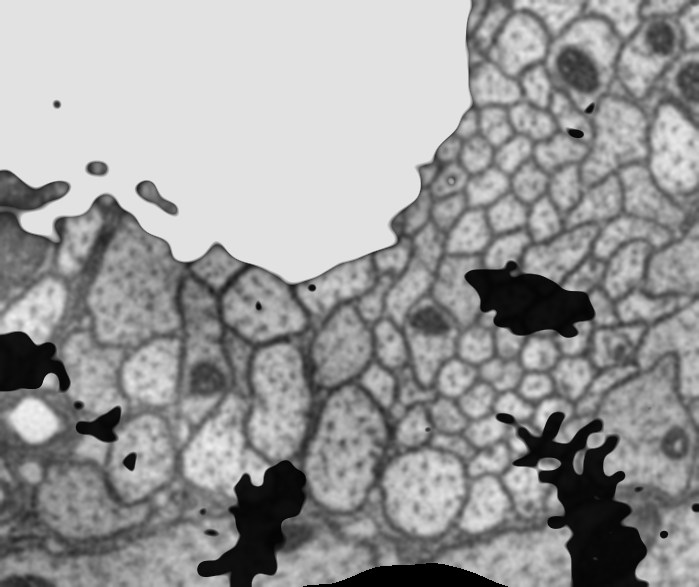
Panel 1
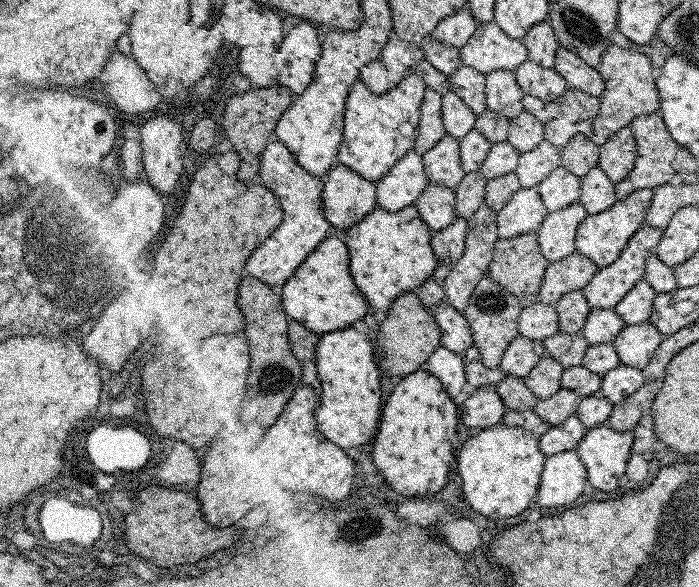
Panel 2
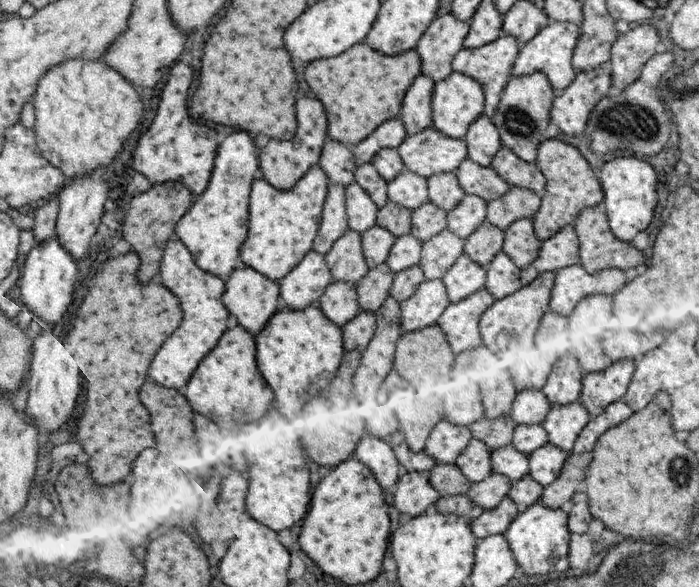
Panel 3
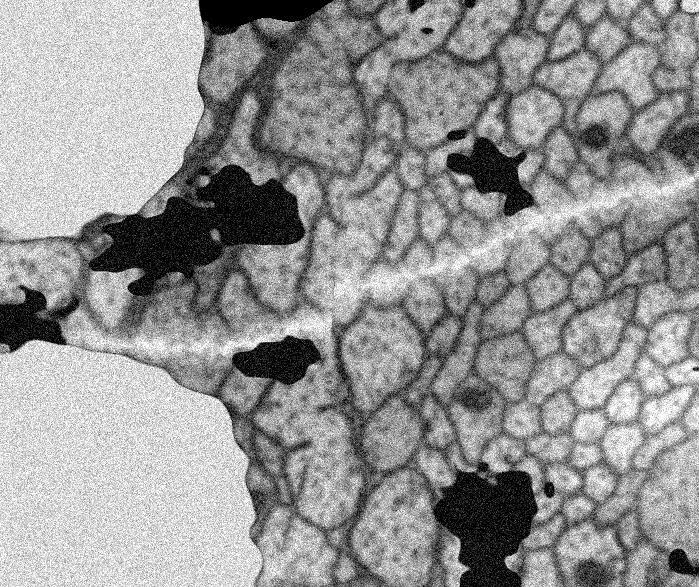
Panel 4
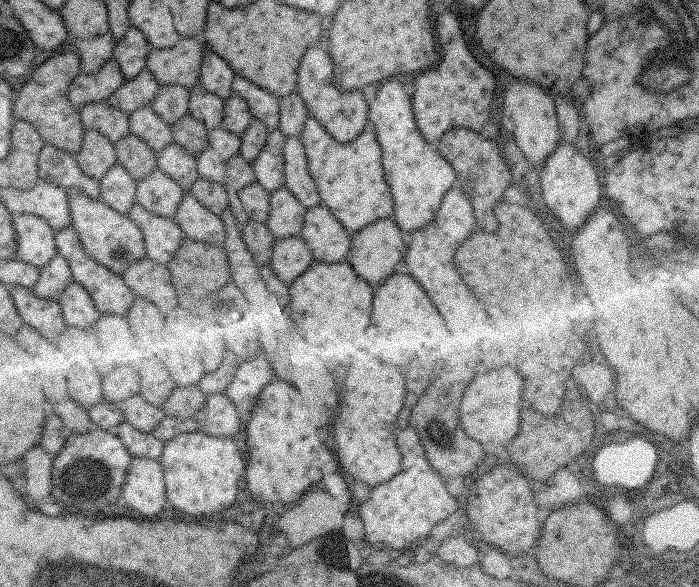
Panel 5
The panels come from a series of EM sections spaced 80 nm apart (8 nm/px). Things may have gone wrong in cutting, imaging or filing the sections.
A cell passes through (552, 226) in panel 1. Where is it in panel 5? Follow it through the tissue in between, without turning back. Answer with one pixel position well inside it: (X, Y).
(118, 190)

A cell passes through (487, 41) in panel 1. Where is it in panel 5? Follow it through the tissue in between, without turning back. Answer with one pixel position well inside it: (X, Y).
(216, 77)

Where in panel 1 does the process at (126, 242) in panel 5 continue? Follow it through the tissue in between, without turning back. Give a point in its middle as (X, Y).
(544, 266)

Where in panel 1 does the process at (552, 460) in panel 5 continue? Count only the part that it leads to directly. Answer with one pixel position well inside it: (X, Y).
(91, 371)

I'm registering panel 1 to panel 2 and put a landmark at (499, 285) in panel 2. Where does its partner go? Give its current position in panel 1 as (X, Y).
(431, 308)

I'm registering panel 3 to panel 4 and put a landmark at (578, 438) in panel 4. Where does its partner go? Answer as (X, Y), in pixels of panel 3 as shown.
(515, 426)

